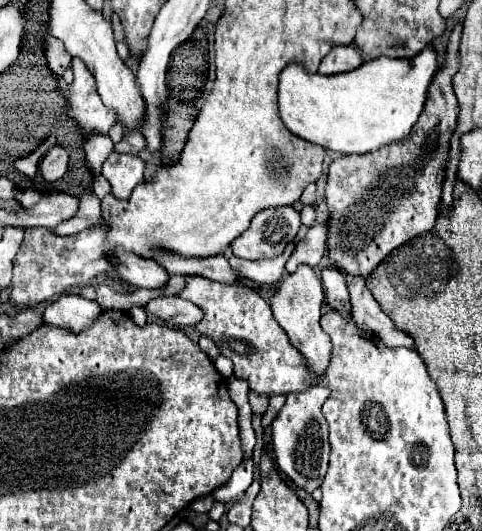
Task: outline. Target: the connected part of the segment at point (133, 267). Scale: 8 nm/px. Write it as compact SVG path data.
M125 252L125 256L109 258L113 270L137 288L163 288L169 280L169 274L163 266L159 266L151 258L141 258L133 252Z

